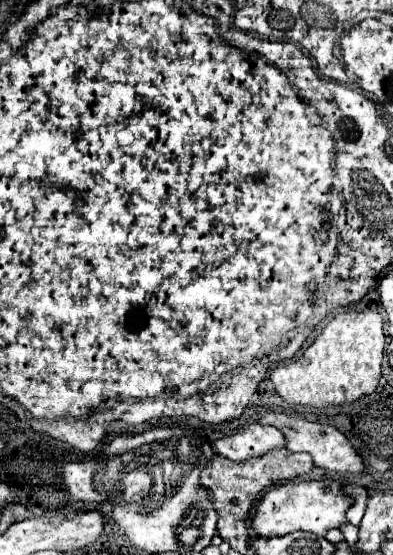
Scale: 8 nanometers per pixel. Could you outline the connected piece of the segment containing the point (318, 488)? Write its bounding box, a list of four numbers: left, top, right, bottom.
[250,480,352,536]

